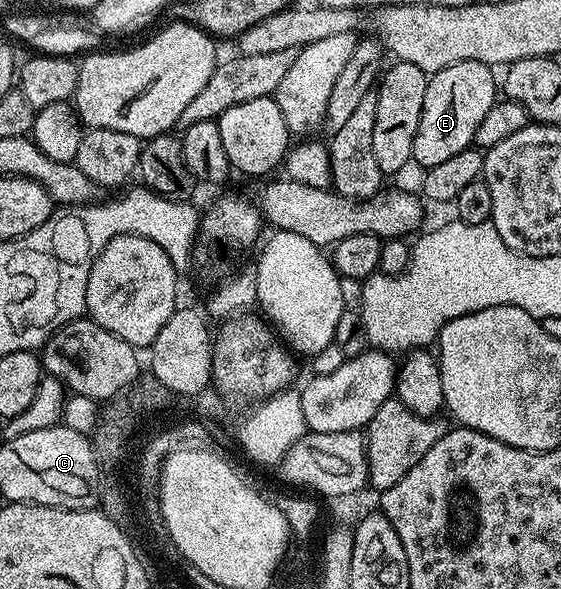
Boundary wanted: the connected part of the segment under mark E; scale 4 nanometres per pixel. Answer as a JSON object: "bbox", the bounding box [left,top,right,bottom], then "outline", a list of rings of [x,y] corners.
{"bbox":[412,61,498,170],"outline":[[[459,61],[429,76],[426,99],[422,103],[422,119],[418,119],[418,133],[414,135],[412,151],[412,161],[420,164],[421,170],[451,159],[475,142],[482,119],[486,119],[490,107],[498,99],[498,77],[492,73],[495,73],[493,66],[477,61]]]}

